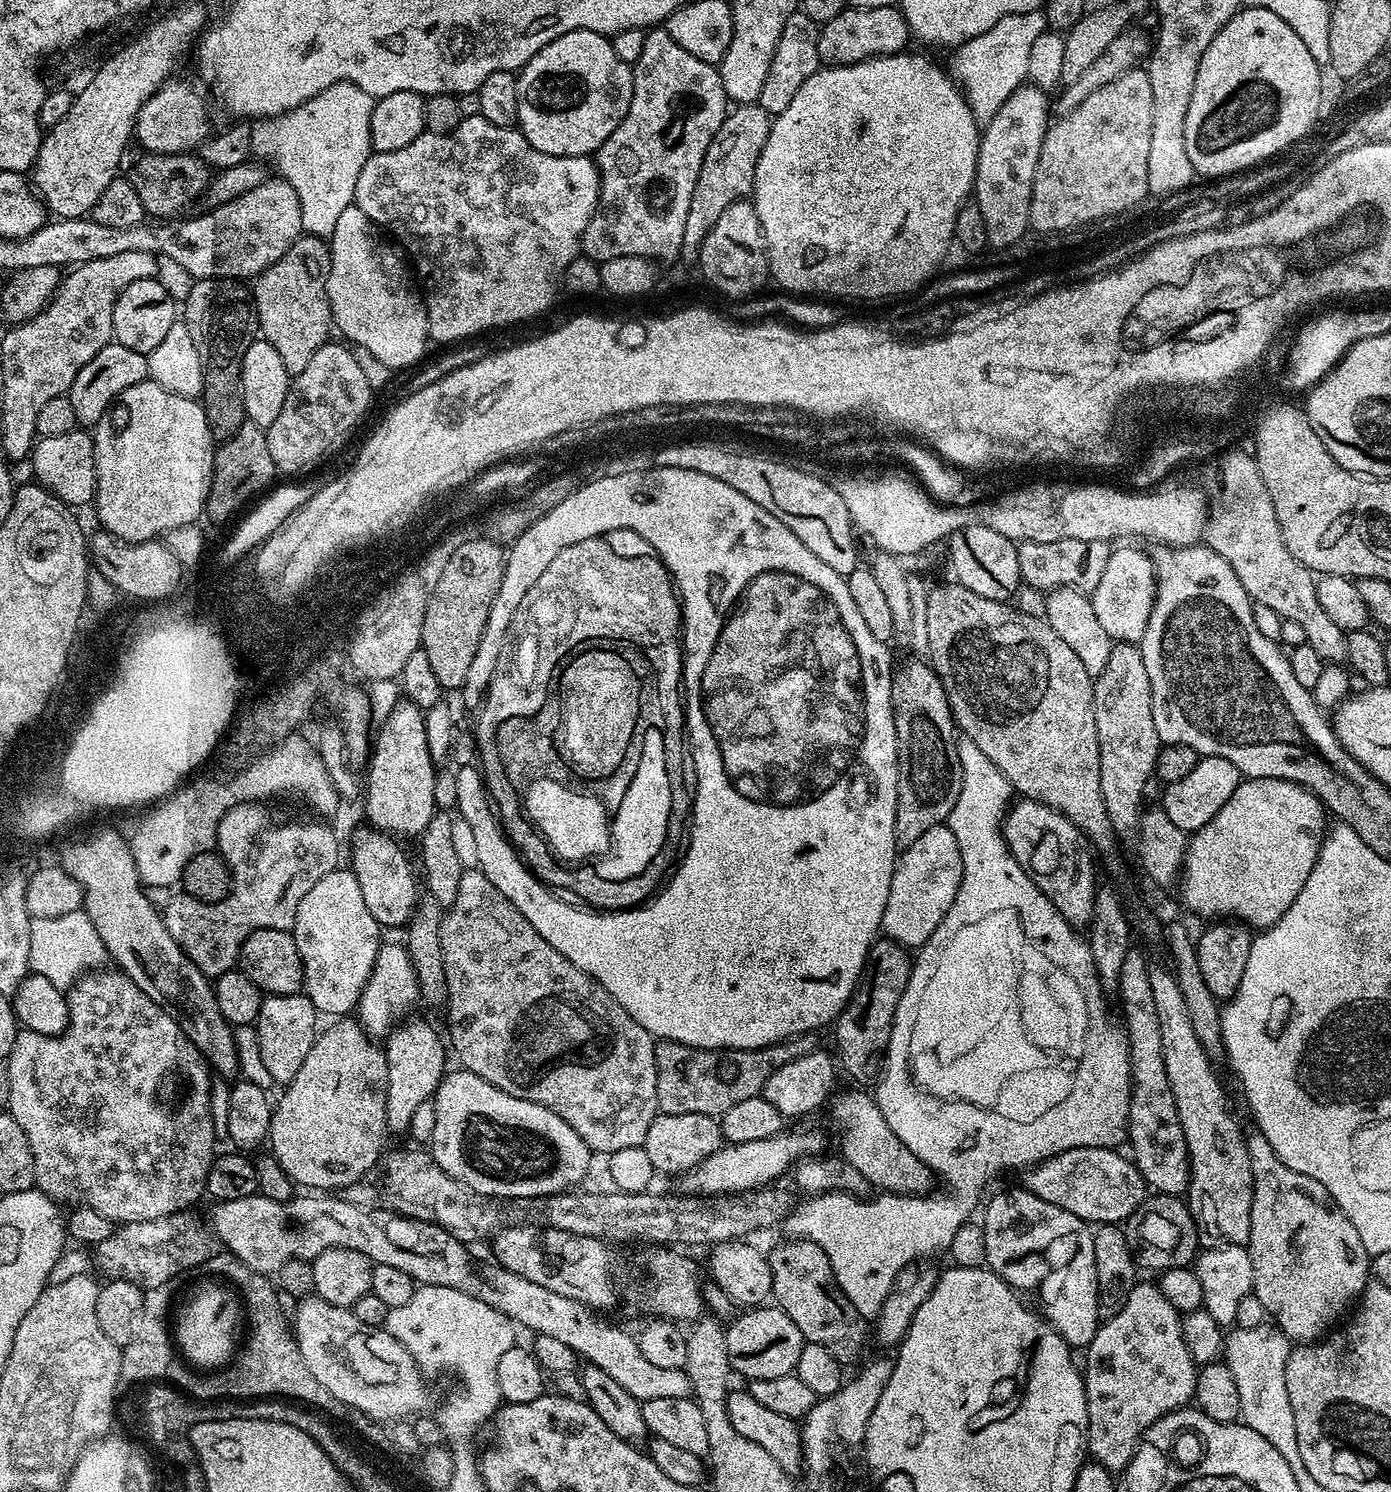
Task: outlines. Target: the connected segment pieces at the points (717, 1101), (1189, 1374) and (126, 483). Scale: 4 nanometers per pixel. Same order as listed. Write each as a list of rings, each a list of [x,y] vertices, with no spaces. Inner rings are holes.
[[[803,1032],[801,1036],[793,1036],[790,1040],[785,1040],[779,1044],[768,1044],[765,1048],[695,1048],[689,1044],[683,1044],[677,1040],[660,1040],[656,1045],[656,1069],[658,1070],[658,1106],[660,1112],[666,1114],[706,1114],[719,1118],[730,1106],[735,1106],[737,1102],[742,1102],[745,1098],[754,1098],[763,1093],[768,1079],[780,1069],[786,1066],[786,1062],[794,1062],[794,1058],[802,1058],[806,1054],[817,1051],[821,1047],[819,1035],[816,1032]]]
[[[1138,1282],[1134,1286],[1134,1290],[1130,1290],[1130,1298],[1126,1298],[1126,1306],[1122,1306],[1122,1310],[1118,1310],[1118,1314],[1107,1317],[1100,1327],[1097,1328],[1094,1338],[1088,1343],[1086,1349],[1088,1357],[1085,1358],[1084,1364],[1082,1360],[1082,1375],[1084,1378],[1084,1389],[1086,1390],[1086,1414],[1088,1415],[1086,1452],[1095,1463],[1102,1465],[1107,1472],[1113,1474],[1123,1473],[1129,1462],[1134,1458],[1136,1446],[1139,1444],[1140,1437],[1143,1436],[1144,1431],[1154,1422],[1158,1422],[1158,1418],[1185,1407],[1195,1397],[1198,1365],[1192,1360],[1191,1351],[1183,1340],[1181,1319],[1181,1313],[1177,1312],[1175,1306],[1166,1298],[1166,1294],[1162,1294],[1162,1290],[1155,1283],[1144,1284],[1144,1282]]]
[[[150,378],[143,380],[140,384],[130,386],[130,390],[122,390],[118,398],[102,414],[102,418],[94,426],[91,433],[92,445],[94,446],[94,466],[96,467],[96,499],[94,509],[96,516],[100,519],[101,529],[113,532],[119,540],[125,540],[127,544],[141,544],[147,540],[163,537],[165,532],[174,530],[174,526],[186,526],[195,524],[201,518],[208,502],[208,492],[212,488],[212,471],[216,461],[217,445],[214,443],[212,428],[204,413],[203,403],[199,399],[191,400],[182,398],[182,394],[174,394],[162,386],[158,386]]]

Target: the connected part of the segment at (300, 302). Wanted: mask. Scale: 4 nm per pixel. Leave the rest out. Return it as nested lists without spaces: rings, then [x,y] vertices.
[[[302,234],[274,266],[255,277],[253,284],[256,285],[251,285],[259,335],[278,350],[289,377],[302,374],[315,352],[329,343],[328,331],[331,333],[334,328],[328,301],[331,261],[332,249],[327,239]]]

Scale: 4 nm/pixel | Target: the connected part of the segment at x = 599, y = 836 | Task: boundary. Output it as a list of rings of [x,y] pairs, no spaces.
[[[532,788],[528,802],[516,802],[516,814],[524,820],[524,824],[532,832],[546,830],[550,834],[550,838],[554,838],[544,848],[546,848],[548,856],[552,858],[552,862],[568,874],[574,874],[574,868],[566,870],[566,864],[560,866],[560,854],[576,858],[576,856],[584,856],[590,852],[598,852],[606,844],[604,814],[602,814],[602,808],[598,806],[598,802],[580,798],[580,796],[572,796],[568,792],[562,792],[560,788]]]

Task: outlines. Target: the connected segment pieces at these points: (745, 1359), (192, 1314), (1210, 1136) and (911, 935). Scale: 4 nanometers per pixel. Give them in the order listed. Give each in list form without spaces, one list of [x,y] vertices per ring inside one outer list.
[[[775,1306],[752,1308],[726,1328],[726,1350],[732,1371],[737,1377],[745,1376],[748,1382],[793,1375],[798,1354],[802,1354],[805,1343],[798,1326],[794,1326],[785,1312]]]
[[[200,1284],[190,1289],[180,1309],[179,1304],[175,1309],[174,1343],[185,1361],[197,1369],[216,1370],[227,1365],[228,1359],[233,1359],[236,1327],[240,1322],[242,1324],[242,1304],[237,1293],[231,1287],[228,1288],[220,1284]]]
[[[1153,963],[1148,969],[1150,974],[1150,987],[1154,993],[1154,1003],[1158,1010],[1158,1023],[1162,1026],[1162,1058],[1166,1062],[1166,1078],[1170,1078],[1170,1090],[1174,1094],[1174,1102],[1178,1110],[1178,1118],[1182,1122],[1182,1134],[1186,1138],[1188,1147],[1188,1161],[1192,1167],[1192,1181],[1188,1184],[1186,1193],[1186,1203],[1192,1217],[1196,1219],[1196,1234],[1199,1243],[1204,1248],[1220,1248],[1223,1244],[1247,1245],[1250,1238],[1250,1210],[1252,1209],[1252,1171],[1250,1170],[1250,1154],[1248,1153],[1248,1142],[1245,1133],[1240,1133],[1240,1124],[1228,1113],[1228,1096],[1224,1093],[1224,1088],[1220,1085],[1220,1080],[1216,1077],[1216,1068],[1212,1065],[1209,1049],[1205,1048],[1202,1042],[1198,1042],[1198,1034],[1194,1034],[1194,1022],[1190,1022],[1190,1010],[1186,1010],[1186,998],[1176,981],[1176,973],[1167,963]]]
[[[947,823],[926,830],[926,834],[921,834],[909,848],[903,849],[897,855],[896,865],[890,878],[890,894],[886,898],[886,910],[882,914],[880,923],[883,935],[904,948],[918,950],[928,941],[930,934],[938,930],[938,922],[946,918],[946,910],[950,910],[961,882],[962,854],[958,850],[958,841],[955,840]]]

